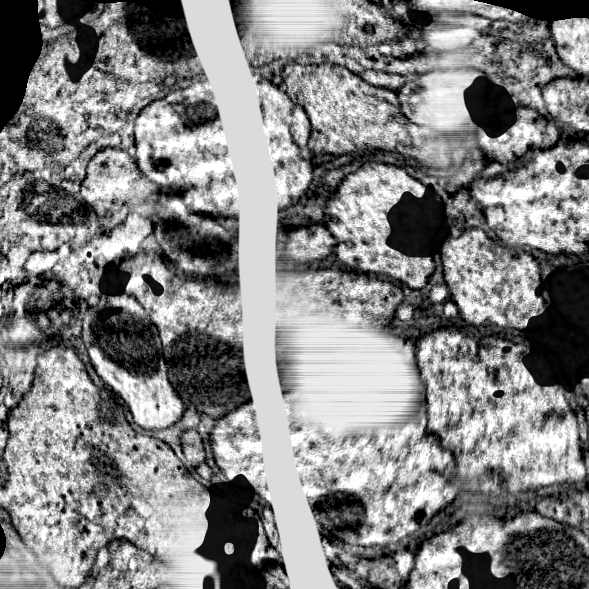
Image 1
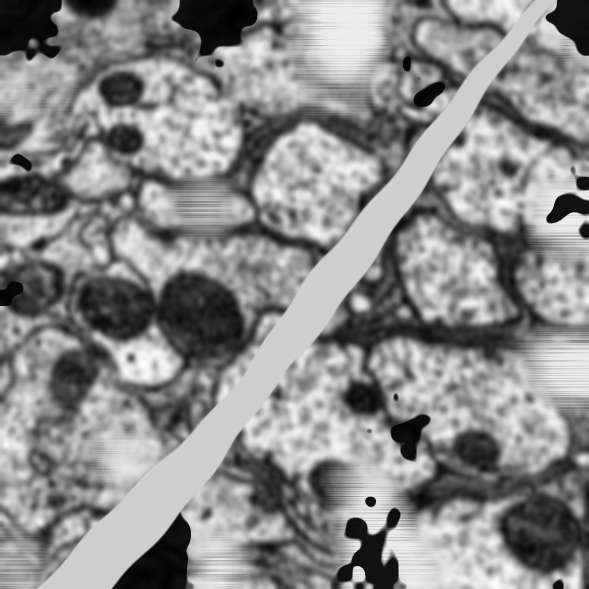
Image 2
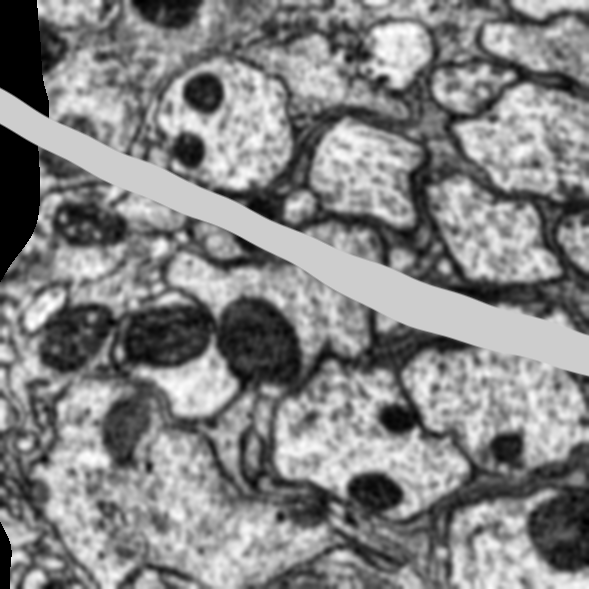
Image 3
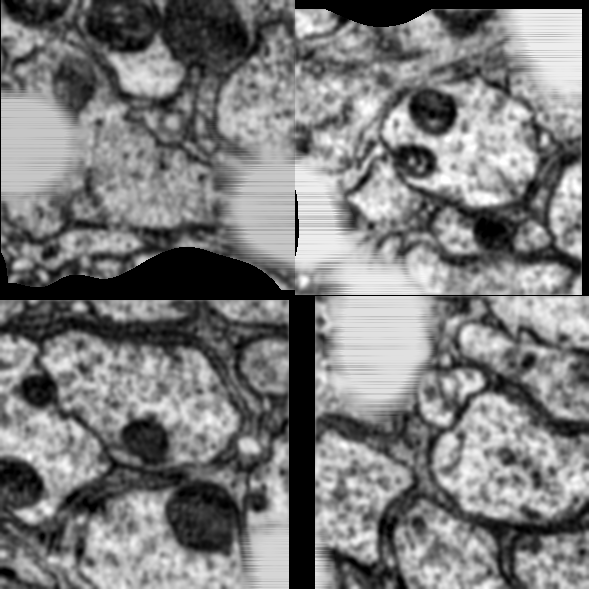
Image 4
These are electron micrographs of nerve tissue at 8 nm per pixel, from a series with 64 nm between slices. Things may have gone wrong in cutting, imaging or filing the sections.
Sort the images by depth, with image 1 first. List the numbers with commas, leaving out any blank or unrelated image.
1, 3, 2, 4

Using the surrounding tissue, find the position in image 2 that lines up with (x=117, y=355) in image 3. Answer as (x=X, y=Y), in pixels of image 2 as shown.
(x=70, y=311)

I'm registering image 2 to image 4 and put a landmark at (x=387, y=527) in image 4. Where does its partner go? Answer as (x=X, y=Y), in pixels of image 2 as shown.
(x=393, y=243)

